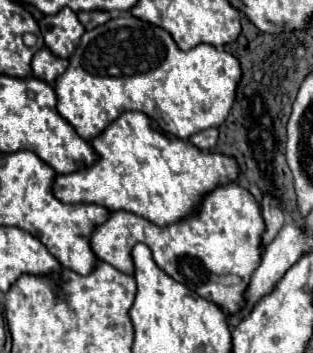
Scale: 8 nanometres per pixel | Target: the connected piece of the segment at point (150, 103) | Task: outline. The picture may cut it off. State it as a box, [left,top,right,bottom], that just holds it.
[55,16,241,140]

